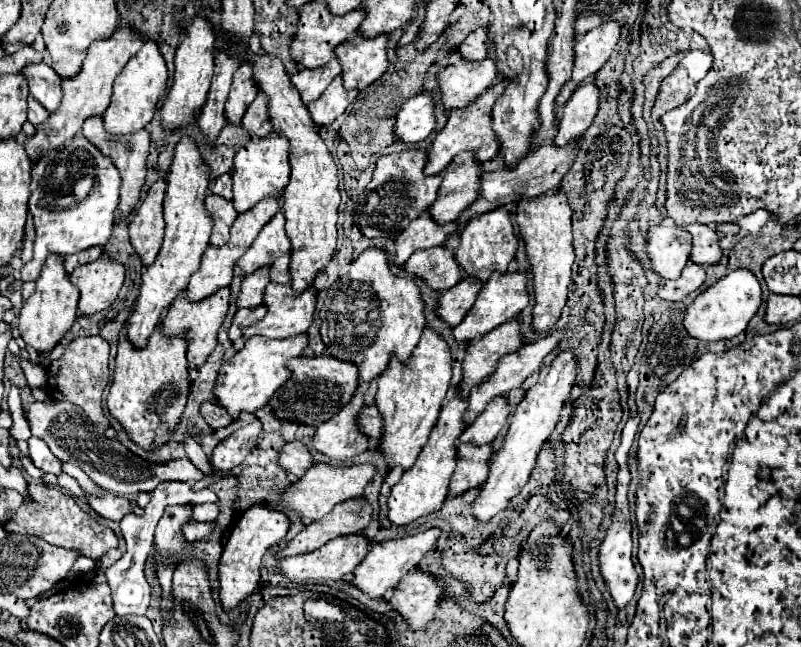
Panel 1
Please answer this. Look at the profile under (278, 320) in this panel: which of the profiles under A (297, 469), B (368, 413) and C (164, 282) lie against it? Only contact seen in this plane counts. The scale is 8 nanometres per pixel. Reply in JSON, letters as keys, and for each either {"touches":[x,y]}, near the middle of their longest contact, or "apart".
{"A":"apart","B":"apart","C":"apart"}

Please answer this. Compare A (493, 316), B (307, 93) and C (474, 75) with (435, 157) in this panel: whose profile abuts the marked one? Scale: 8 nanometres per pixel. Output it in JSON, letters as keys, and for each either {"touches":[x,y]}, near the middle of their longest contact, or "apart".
{"A":"apart","B":"apart","C":{"touches":[471,100]}}

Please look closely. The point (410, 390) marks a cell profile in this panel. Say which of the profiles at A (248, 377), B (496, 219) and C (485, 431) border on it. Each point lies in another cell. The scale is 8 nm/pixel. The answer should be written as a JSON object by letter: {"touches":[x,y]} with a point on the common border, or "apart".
{"A":"apart","B":"apart","C":"apart"}

